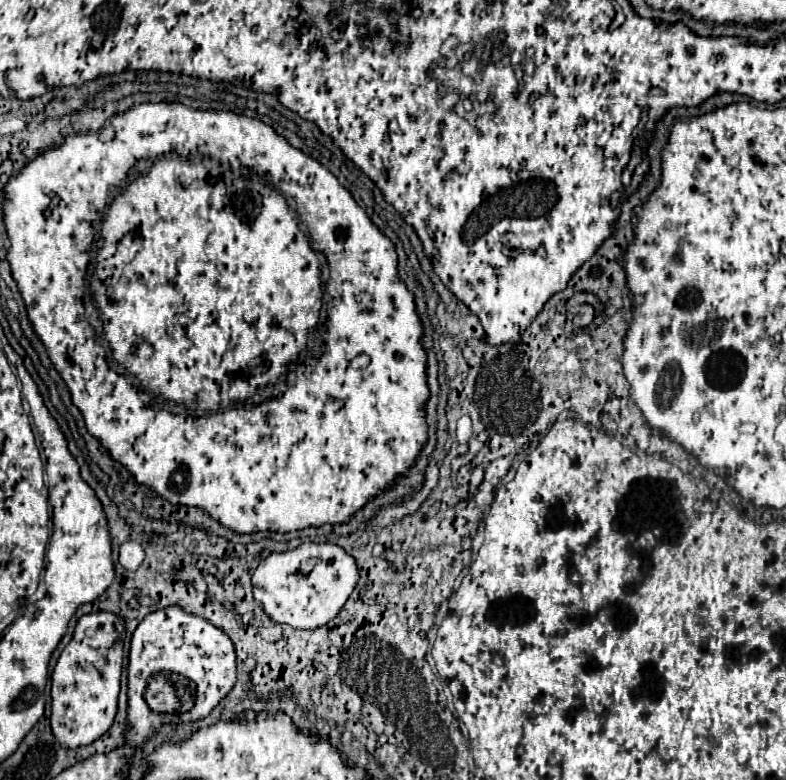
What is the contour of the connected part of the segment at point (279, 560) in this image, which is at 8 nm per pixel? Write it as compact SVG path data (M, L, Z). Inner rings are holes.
M303 543L293 551L271 553L267 559L263 559L253 573L251 583L255 601L261 603L263 611L273 623L313 631L337 617L353 593L357 579L359 571L355 559L349 557L341 547L327 543Z

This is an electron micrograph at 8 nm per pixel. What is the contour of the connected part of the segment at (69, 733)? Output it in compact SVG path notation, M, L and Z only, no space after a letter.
M97 611L97 613L89 613L83 615L75 627L73 639L71 643L63 649L53 675L51 675L51 729L55 739L63 745L63 747L81 747L81 745L89 745L93 743L97 737L101 737L101 733L105 733L111 723L113 717L117 713L118 695L120 691L120 681L122 674L123 649L121 647L113 647L119 639L119 631L117 625L119 617L107 611Z

